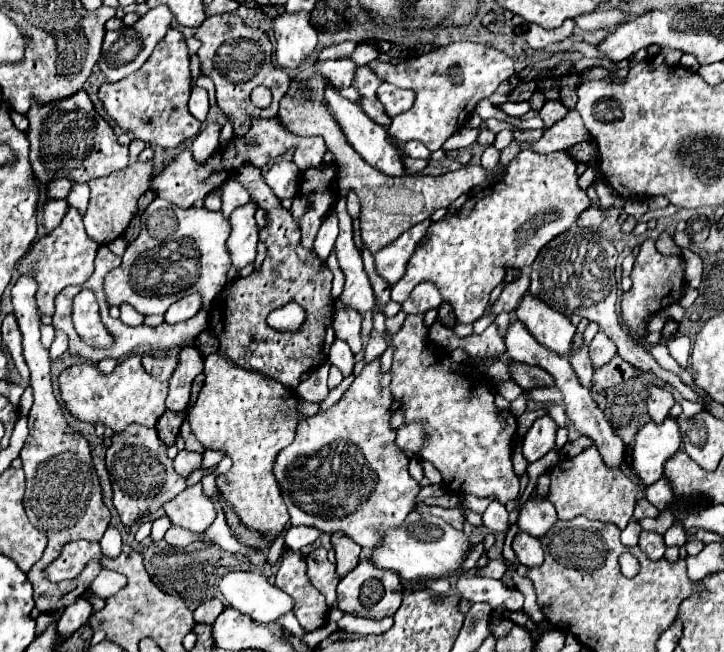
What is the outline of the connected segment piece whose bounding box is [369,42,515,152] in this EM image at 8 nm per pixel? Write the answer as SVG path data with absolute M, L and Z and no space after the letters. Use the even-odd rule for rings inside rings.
M453 42L445 48L437 48L435 52L427 52L423 56L403 60L397 66L381 60L369 62L373 72L385 78L385 82L395 84L397 88L409 88L417 92L415 104L405 112L393 118L389 126L389 134L399 142L419 140L431 152L439 150L445 140L455 134L465 118L473 112L475 104L481 98L491 96L501 82L511 78L515 72L515 62L511 56L477 42Z

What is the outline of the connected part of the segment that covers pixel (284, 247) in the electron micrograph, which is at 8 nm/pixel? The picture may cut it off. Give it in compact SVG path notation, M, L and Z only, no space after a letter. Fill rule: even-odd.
M243 166L235 178L249 190L251 198L263 210L267 210L269 224L261 238L267 246L267 258L263 260L261 268L253 270L253 274L247 278L239 276L225 284L223 292L215 298L209 310L209 328L219 340L219 354L227 356L241 368L263 372L295 390L303 372L327 362L329 346L335 340L335 300L331 296L333 276L313 250L305 250L301 246L299 224L265 184L261 170L255 166ZM289 302L297 302L305 310L305 322L295 332L271 328L267 324L267 316Z

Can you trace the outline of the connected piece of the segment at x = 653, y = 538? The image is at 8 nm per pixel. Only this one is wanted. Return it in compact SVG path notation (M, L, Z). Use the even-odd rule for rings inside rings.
M643 530L641 536L639 536L638 546L647 554L649 560L659 560L665 554L663 536L661 534L655 534L655 532L645 532Z

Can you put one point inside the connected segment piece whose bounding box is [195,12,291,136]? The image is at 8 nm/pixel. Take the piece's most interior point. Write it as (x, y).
(237, 58)

